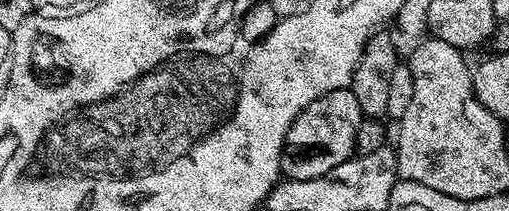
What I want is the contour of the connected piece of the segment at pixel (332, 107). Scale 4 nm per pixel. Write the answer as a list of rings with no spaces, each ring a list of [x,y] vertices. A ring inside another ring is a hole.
[[[350,87],[338,88],[321,98],[317,98],[289,126],[289,134],[283,143],[283,157],[281,158],[280,173],[289,180],[302,180],[308,175],[307,156],[315,156],[314,175],[324,176],[346,160],[356,155],[355,139],[357,130],[364,122],[363,111],[353,98]]]

